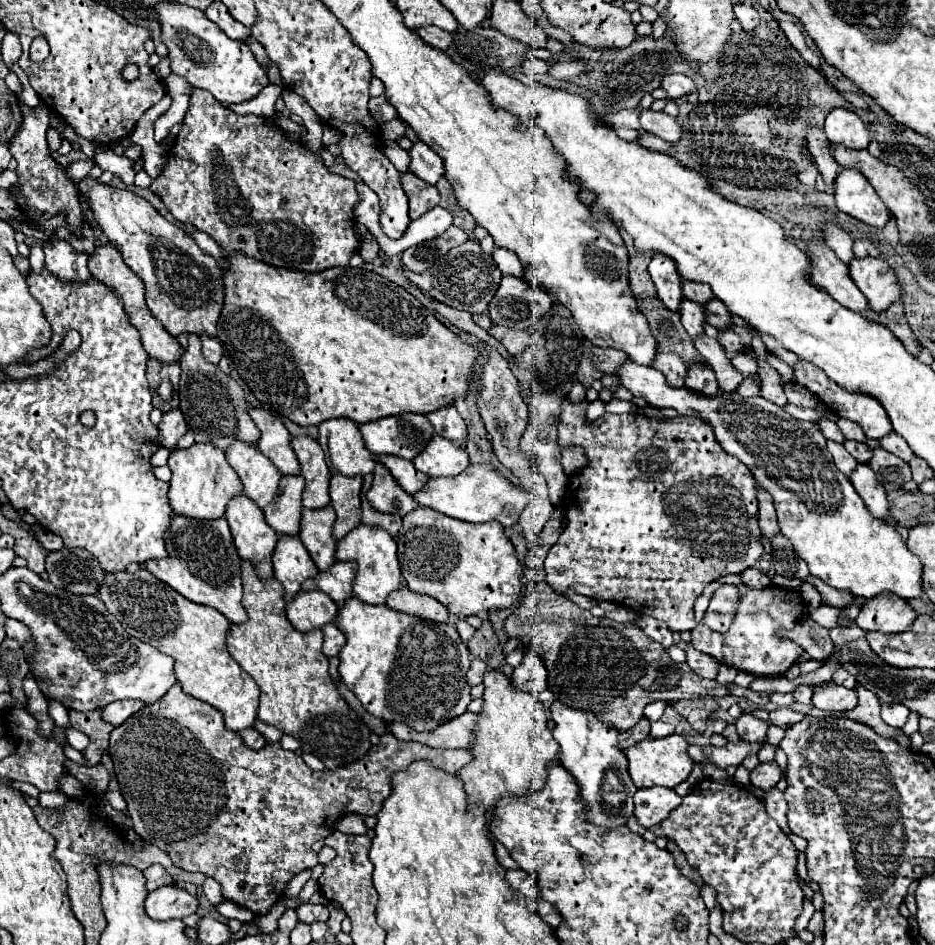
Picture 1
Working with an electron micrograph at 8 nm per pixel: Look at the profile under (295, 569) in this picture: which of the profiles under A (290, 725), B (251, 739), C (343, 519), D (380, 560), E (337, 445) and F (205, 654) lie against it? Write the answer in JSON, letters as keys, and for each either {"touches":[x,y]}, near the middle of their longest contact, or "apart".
{"A":{"touches":[282,588]},"B":"apart","C":"apart","D":"apart","E":"apart","F":"apart"}

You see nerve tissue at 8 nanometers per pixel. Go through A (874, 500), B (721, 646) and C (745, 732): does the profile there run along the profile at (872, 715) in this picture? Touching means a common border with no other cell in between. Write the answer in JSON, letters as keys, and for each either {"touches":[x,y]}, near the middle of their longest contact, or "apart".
{"A":"apart","B":"apart","C":"apart"}

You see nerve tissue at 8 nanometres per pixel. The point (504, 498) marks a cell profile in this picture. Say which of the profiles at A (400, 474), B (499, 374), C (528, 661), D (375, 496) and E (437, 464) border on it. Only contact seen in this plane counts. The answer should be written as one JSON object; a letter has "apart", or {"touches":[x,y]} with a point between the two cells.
{"A":{"touches":[423,488]},"B":{"touches":[526,503]},"C":"apart","D":{"touches":[415,500]},"E":{"touches":[450,475]}}

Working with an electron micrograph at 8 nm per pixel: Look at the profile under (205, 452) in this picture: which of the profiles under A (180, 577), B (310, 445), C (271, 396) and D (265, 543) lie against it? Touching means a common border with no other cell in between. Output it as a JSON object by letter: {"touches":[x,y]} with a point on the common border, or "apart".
{"A":{"touches":[197,518]},"B":"apart","C":"apart","D":{"touches":[228,501]}}

